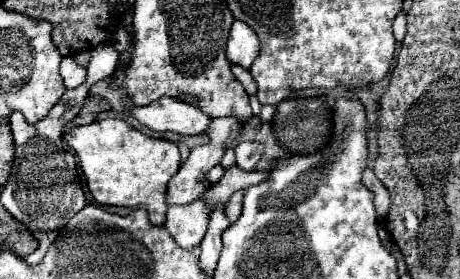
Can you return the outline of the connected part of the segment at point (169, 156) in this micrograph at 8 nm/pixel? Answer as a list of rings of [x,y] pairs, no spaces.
[[[115,118],[115,120],[95,120],[85,126],[75,126],[65,134],[65,142],[75,150],[81,162],[81,170],[87,180],[87,188],[91,196],[103,204],[103,206],[145,206],[149,212],[149,220],[155,226],[163,226],[165,222],[165,212],[167,212],[167,202],[165,202],[165,190],[169,178],[177,174],[179,170],[179,148],[175,142],[163,140],[163,138],[151,138],[129,126],[125,120]]]

